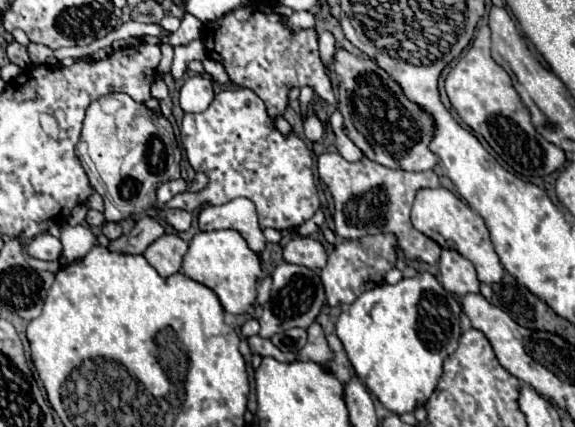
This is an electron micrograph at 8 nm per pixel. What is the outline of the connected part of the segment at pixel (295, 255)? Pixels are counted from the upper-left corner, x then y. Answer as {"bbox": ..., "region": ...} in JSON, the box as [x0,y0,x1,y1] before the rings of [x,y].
{"bbox":[283,236,327,270],"region":[[[295,236],[283,250],[283,258],[291,264],[301,264],[307,266],[311,270],[319,270],[325,266],[327,262],[327,254],[321,242],[313,240],[313,238],[303,238],[303,236]]]}

